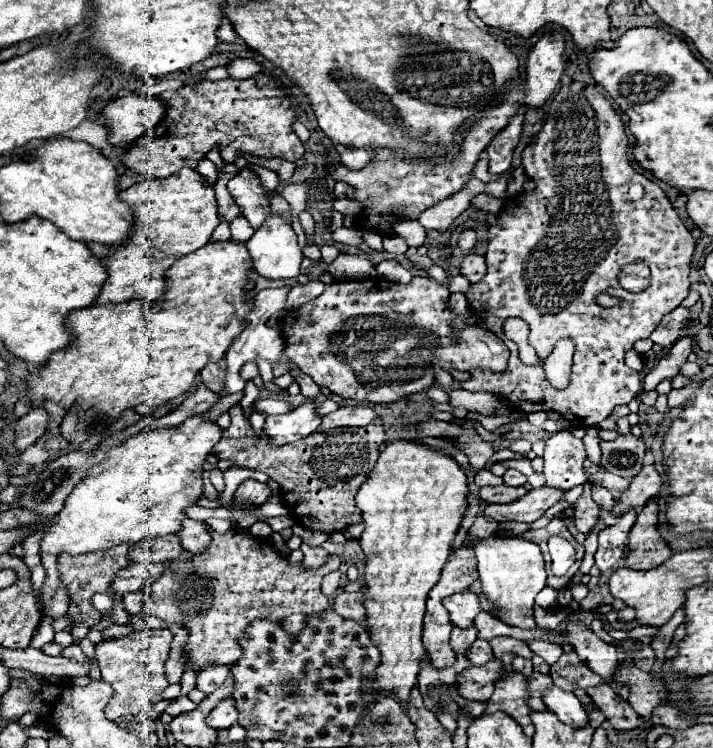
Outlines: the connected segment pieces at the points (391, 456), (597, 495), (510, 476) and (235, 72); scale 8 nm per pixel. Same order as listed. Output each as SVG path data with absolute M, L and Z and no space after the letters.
M411 441L387 443L375 463L373 473L357 493L357 507L363 511L365 531L359 545L365 553L365 629L371 643L379 649L381 661L375 669L375 679L363 683L365 703L373 705L381 697L393 697L399 703L409 701L409 693L417 683L425 647L421 643L425 599L439 573L451 555L451 541L459 529L461 517L467 509L467 477L455 459L427 449Z
M593 485L591 497L593 497L593 501L595 501L601 509L605 509L605 511L611 511L611 509L613 509L613 505L615 505L615 499L613 499L611 491L609 491L609 489L605 489L605 487Z
M507 469L507 473L503 475L503 483L511 485L511 487L519 487L519 485L527 483L527 477L515 469Z
M235 59L231 65L227 65L227 69L231 77L237 77L237 79L249 79L261 73L261 65L255 63L253 59Z

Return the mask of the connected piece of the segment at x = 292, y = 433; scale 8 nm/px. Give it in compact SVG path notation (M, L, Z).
M303 403L295 411L283 413L283 415L273 415L265 419L263 431L269 437L269 443L275 447L289 445L297 439L303 439L311 435L319 427L321 419L317 417L315 403Z

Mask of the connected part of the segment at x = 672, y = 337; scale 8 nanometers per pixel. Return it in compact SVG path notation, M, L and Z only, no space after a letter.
M677 307L673 313L667 313L663 317L663 321L651 333L651 341L661 347L671 347L677 341L681 329L689 325L689 321L691 321L691 311L687 307Z

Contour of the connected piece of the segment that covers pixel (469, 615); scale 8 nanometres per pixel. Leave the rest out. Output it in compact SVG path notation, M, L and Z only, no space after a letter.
M461 591L461 593L453 593L449 597L443 599L443 607L447 609L451 623L457 627L471 627L475 615L481 611L477 595L473 595L471 591Z

